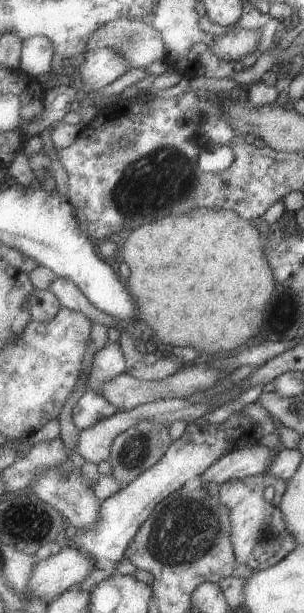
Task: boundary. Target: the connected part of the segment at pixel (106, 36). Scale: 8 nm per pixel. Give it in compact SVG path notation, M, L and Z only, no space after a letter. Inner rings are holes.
M129 17L113 20L95 30L88 48L115 48L129 60L131 68L142 69L164 60L169 52L163 34L155 25Z

